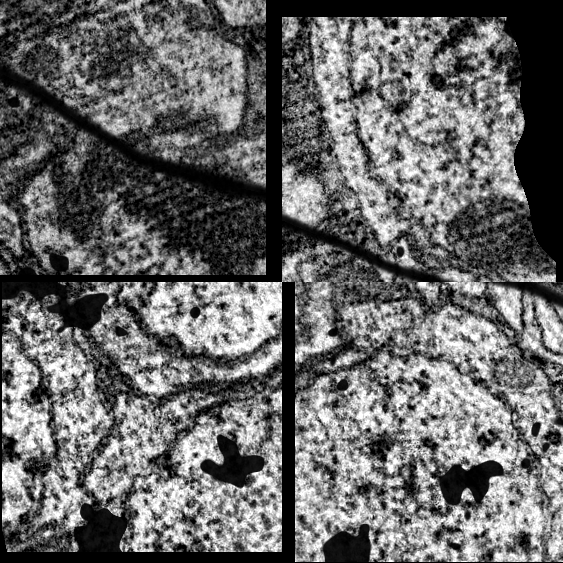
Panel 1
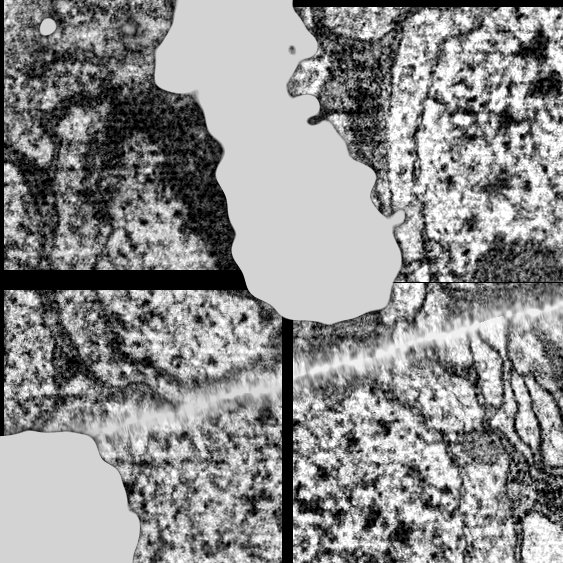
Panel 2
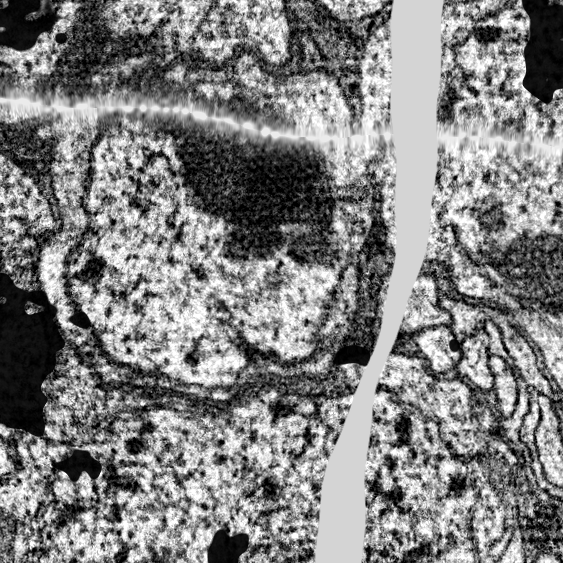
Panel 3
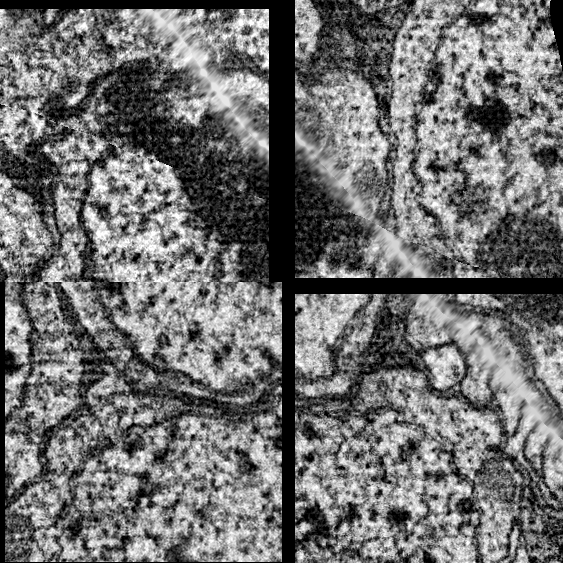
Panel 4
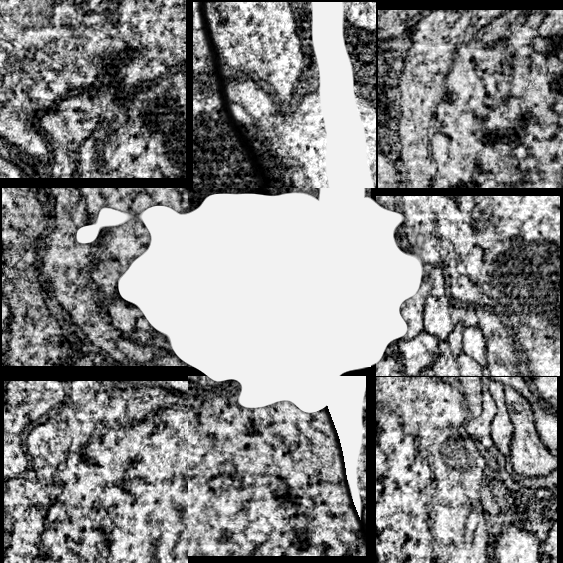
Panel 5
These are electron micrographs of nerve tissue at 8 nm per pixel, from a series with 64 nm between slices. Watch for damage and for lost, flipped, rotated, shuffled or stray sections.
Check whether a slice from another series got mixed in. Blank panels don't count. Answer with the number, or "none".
none

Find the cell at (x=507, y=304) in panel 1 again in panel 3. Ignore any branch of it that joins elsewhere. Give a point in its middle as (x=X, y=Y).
(x=506, y=385)

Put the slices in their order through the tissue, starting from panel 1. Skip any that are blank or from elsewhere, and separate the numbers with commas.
1, 2, 5, 4, 3

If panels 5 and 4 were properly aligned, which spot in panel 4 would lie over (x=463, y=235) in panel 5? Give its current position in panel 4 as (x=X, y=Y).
(x=452, y=213)

